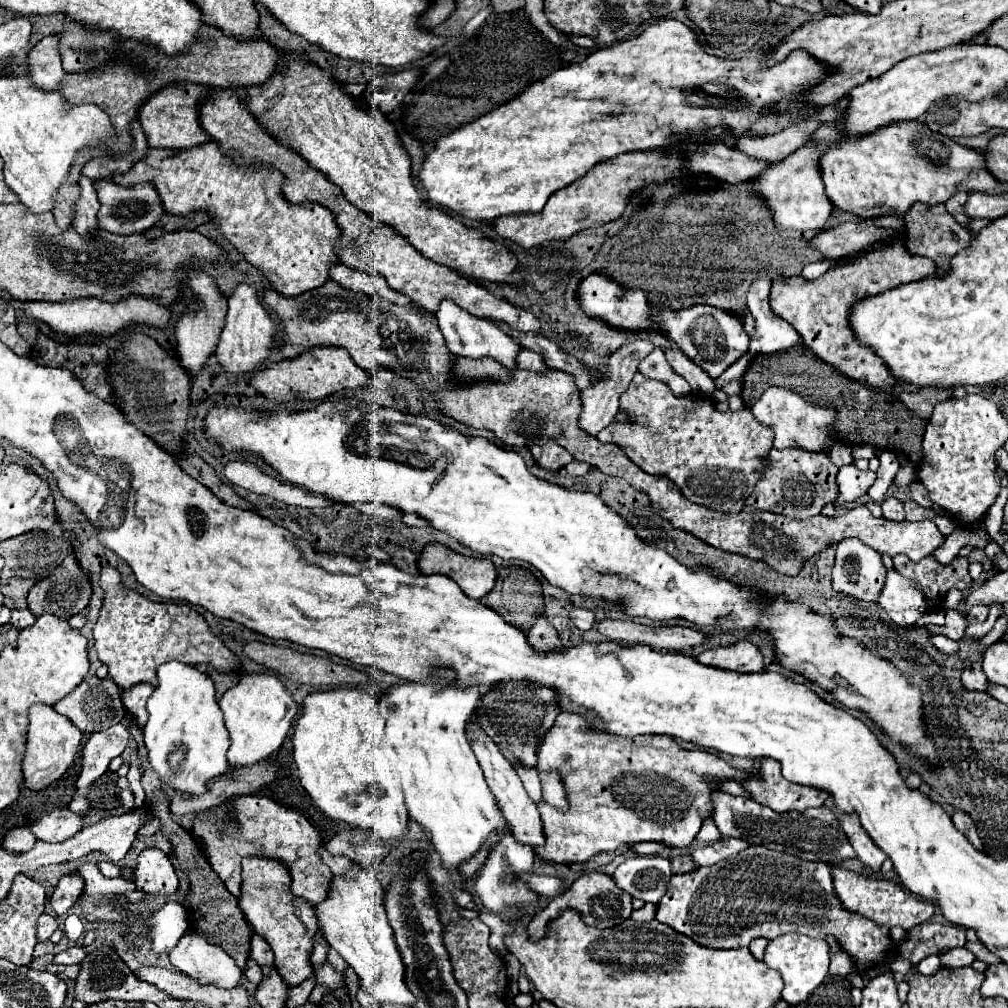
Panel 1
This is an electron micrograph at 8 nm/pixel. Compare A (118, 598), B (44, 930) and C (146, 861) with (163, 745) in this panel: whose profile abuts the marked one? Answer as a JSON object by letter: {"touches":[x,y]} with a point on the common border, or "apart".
{"A":{"touches":[170,661]},"B":"apart","C":"apart"}

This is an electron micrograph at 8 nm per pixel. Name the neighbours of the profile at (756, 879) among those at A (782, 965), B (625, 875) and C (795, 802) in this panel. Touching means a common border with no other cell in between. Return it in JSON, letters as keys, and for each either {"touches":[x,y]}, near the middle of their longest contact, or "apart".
{"A":{"touches":[798,933]},"B":{"touches":[666,889]},"C":"apart"}

